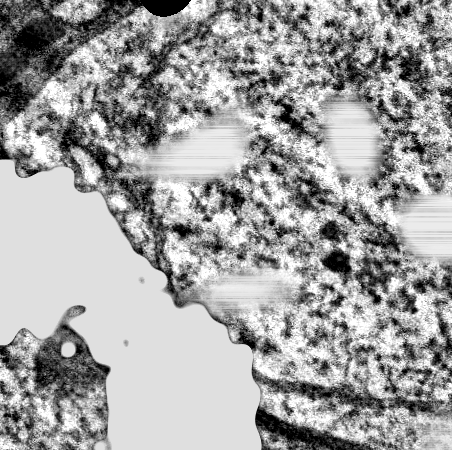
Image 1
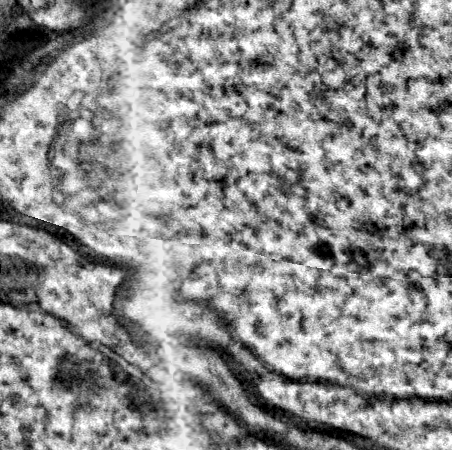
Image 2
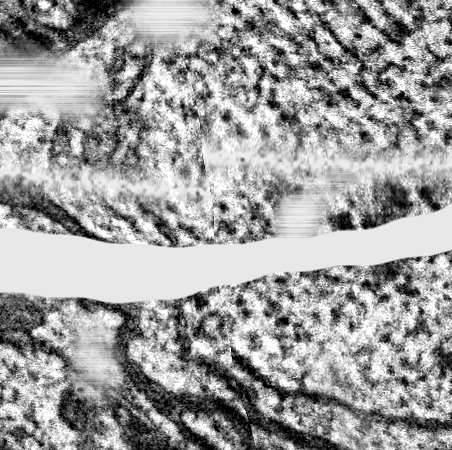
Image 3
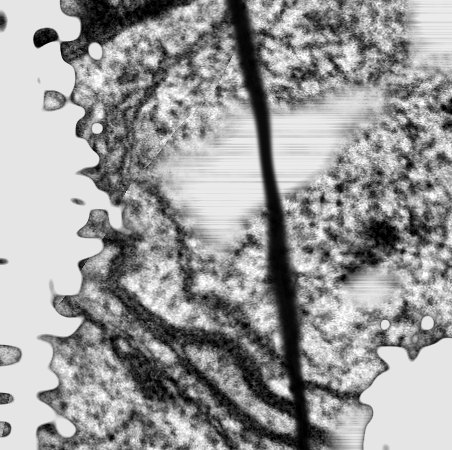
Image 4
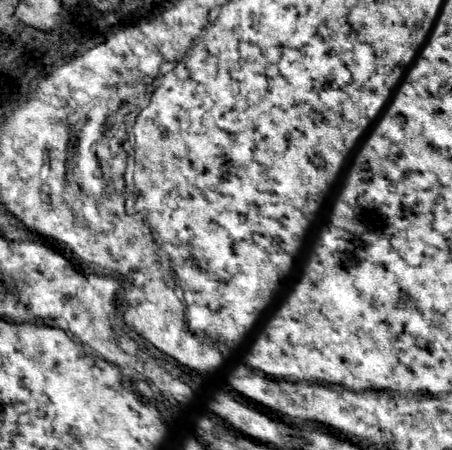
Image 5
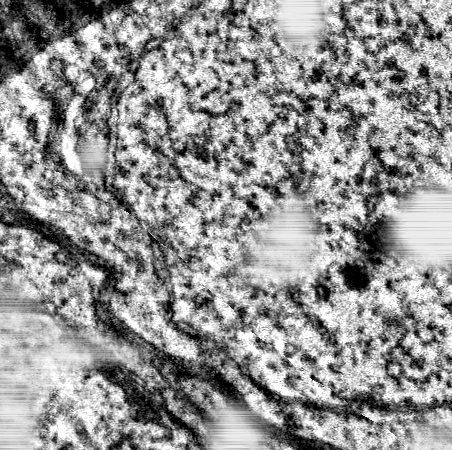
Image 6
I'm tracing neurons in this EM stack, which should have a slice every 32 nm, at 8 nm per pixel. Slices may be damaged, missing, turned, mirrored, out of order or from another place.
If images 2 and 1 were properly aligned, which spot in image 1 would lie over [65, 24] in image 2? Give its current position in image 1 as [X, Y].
[79, 16]

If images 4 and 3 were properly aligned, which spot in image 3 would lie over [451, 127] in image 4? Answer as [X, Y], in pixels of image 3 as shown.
[440, 100]

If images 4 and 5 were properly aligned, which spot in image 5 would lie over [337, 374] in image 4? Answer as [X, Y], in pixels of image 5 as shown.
[350, 367]

